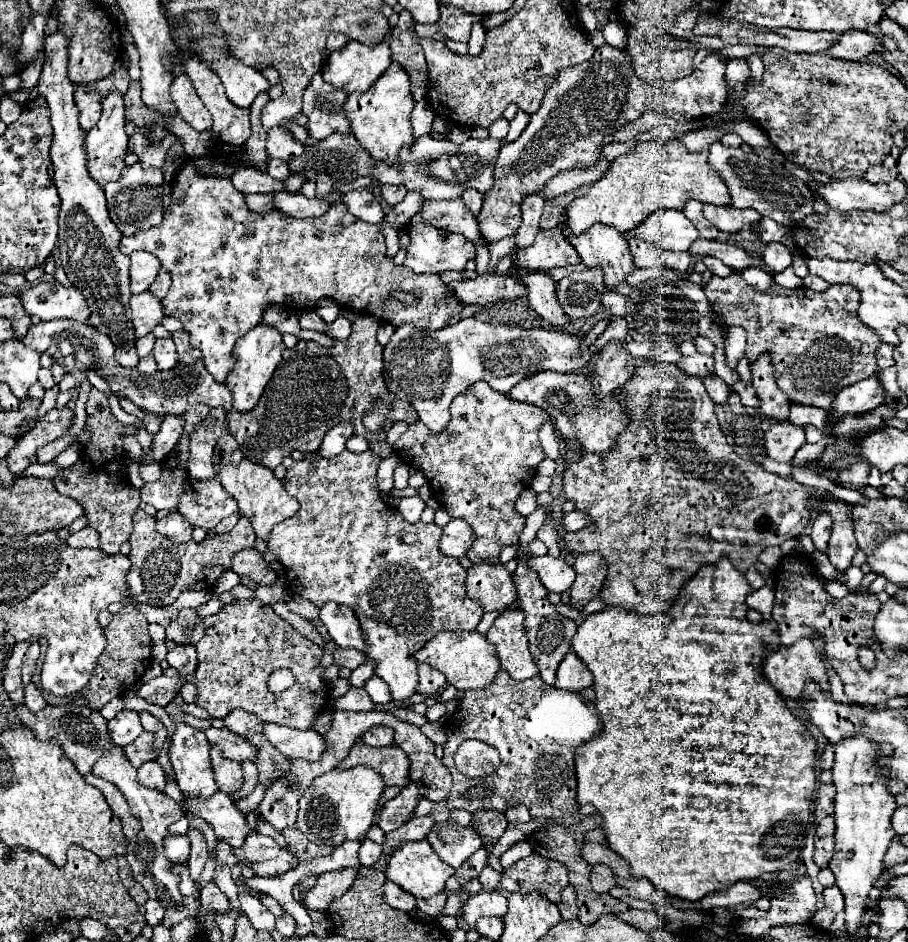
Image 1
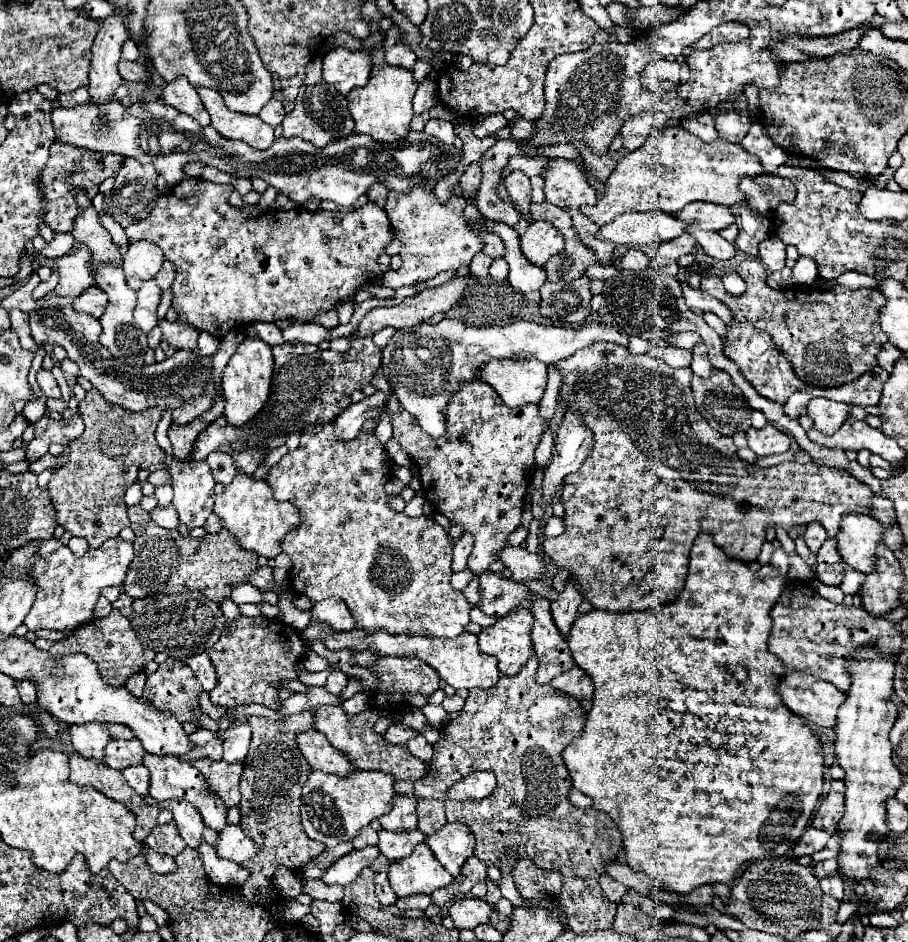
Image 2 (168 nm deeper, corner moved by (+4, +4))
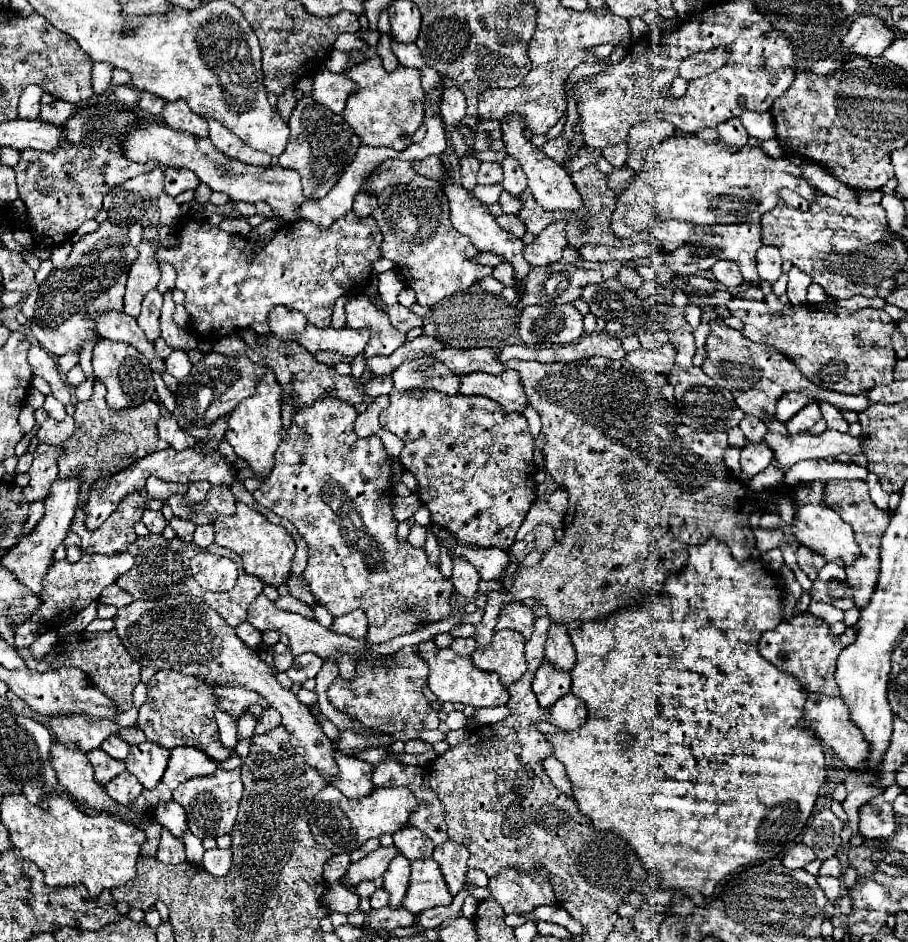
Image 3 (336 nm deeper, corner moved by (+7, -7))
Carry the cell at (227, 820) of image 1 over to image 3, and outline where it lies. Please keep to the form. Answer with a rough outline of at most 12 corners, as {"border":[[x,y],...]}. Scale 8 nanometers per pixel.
{"border":[[155,742],[135,744],[127,770],[147,788],[161,782],[169,750]]}

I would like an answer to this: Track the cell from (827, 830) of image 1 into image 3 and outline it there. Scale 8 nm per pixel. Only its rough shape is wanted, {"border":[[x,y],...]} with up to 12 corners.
{"border":[[799,842],[783,866],[795,870],[815,860],[815,850]]}

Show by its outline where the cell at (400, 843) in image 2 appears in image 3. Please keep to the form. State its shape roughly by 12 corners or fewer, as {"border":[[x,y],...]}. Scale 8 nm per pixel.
{"border":[[399,854],[383,874],[393,908],[401,906],[411,862]]}

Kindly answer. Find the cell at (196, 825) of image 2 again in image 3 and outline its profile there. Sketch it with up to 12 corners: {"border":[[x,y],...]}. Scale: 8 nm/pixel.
{"border":[[175,800],[153,810],[155,820],[183,838],[187,816]]}

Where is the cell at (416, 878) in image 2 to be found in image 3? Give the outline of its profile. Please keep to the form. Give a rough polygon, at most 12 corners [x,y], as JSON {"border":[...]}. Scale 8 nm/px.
{"border":[[433,858],[411,862],[403,908],[419,914],[451,904]]}

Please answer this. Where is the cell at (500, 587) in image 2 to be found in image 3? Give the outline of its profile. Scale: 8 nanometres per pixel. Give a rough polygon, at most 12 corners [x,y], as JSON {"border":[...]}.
{"border":[[509,602],[495,630],[517,630],[529,640],[535,616],[529,606]]}

